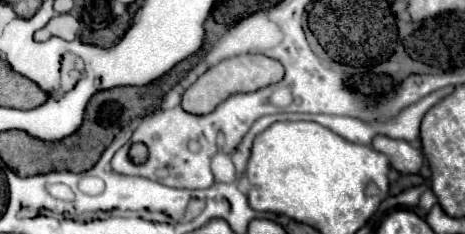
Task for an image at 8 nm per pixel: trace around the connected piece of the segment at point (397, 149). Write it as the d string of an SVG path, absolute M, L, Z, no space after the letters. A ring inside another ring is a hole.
M377 135L373 139L373 149L385 153L391 161L391 167L399 173L419 173L423 165L423 151L409 141L403 139L391 139L385 135Z

